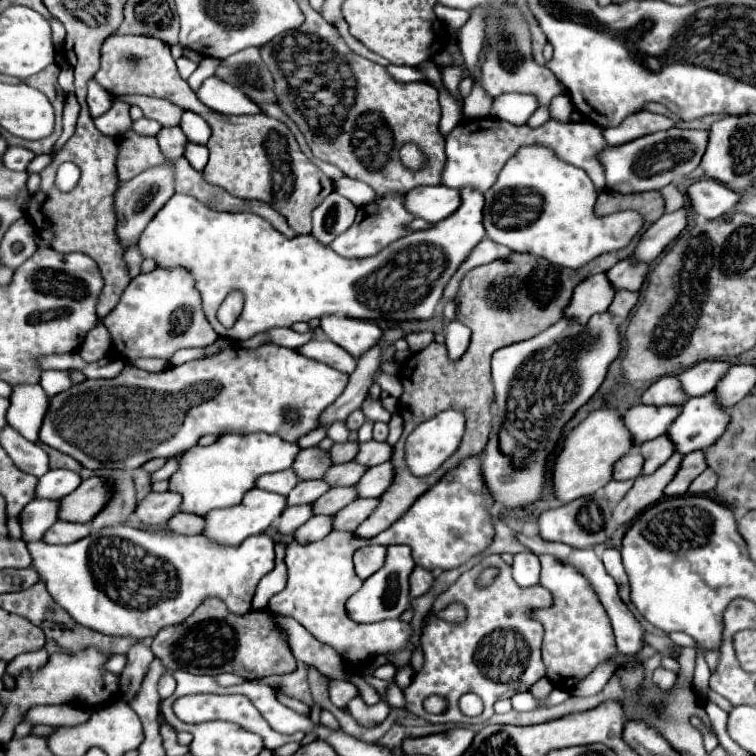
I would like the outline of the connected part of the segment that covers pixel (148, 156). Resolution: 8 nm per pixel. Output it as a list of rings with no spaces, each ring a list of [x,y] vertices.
[[[129,130],[121,138],[119,160],[117,160],[117,172],[121,182],[127,182],[137,174],[141,174],[143,170],[157,166],[161,162],[165,162],[165,158],[161,158],[156,137],[139,136],[133,130]]]

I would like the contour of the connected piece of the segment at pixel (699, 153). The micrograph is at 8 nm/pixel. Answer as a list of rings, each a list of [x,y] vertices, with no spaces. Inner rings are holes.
[[[671,128],[667,132],[655,132],[635,138],[621,146],[607,146],[599,156],[599,162],[605,170],[605,186],[621,194],[661,190],[663,186],[671,184],[673,178],[687,176],[699,166],[707,148],[705,144],[707,144],[705,130]]]

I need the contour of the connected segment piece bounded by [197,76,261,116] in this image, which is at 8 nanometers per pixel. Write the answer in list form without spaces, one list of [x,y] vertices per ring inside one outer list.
[[[217,76],[207,78],[197,90],[197,96],[205,106],[225,116],[247,116],[261,112],[261,108],[251,98],[241,94],[237,86],[229,86],[229,82],[221,82]]]

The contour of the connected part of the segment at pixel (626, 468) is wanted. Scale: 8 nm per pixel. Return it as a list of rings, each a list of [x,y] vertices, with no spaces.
[[[629,452],[627,456],[623,456],[613,470],[613,478],[615,480],[629,480],[629,478],[637,478],[641,474],[643,468],[643,458],[639,452]]]

